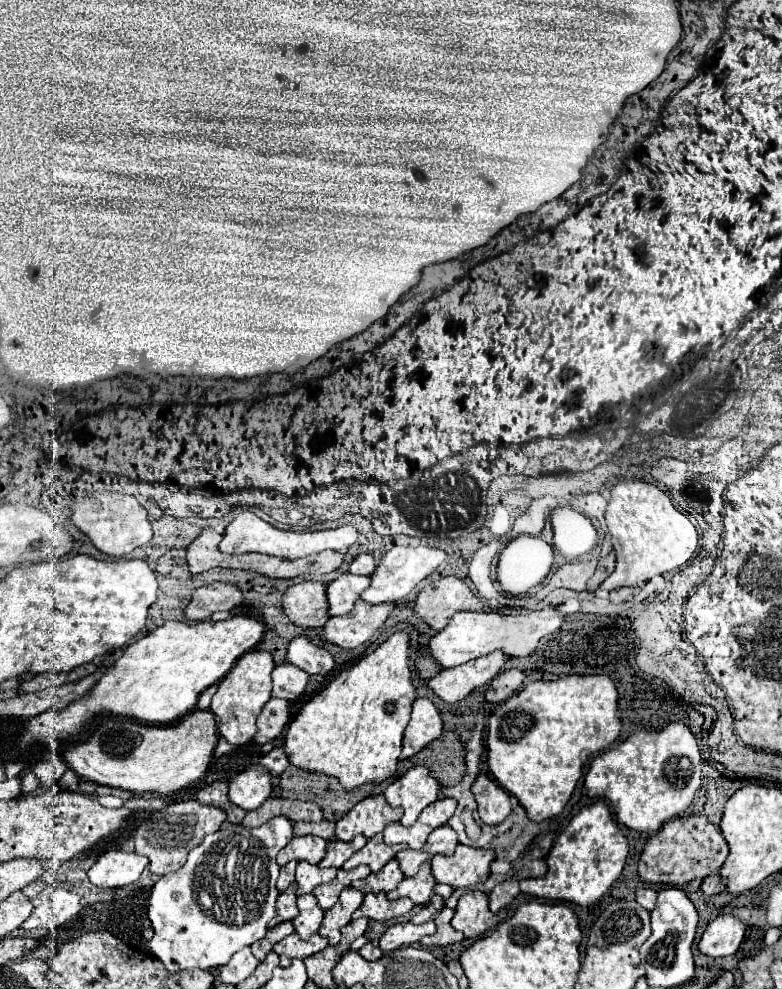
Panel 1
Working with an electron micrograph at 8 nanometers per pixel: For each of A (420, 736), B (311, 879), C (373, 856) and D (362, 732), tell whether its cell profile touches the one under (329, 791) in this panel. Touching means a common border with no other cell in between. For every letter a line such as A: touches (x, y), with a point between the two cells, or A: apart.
A: apart
B: apart
C: apart
D: touches (333, 777)

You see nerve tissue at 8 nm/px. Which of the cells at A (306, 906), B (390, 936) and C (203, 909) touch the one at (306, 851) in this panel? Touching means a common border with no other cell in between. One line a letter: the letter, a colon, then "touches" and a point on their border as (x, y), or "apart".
A: apart
B: apart
C: touches (281, 849)

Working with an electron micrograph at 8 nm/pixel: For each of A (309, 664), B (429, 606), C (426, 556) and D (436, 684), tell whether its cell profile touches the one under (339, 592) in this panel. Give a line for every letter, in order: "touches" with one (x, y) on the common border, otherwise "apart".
A: apart
B: apart
C: touches (367, 588)
D: apart

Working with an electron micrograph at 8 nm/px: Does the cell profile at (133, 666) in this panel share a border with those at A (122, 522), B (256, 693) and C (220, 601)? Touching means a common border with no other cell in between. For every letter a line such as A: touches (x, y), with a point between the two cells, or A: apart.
A: apart
B: touches (234, 663)
C: touches (197, 621)

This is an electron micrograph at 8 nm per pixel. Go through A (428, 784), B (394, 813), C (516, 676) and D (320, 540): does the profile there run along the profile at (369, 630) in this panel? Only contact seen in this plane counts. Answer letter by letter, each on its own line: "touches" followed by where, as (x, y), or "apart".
A: apart
B: apart
C: apart
D: apart

